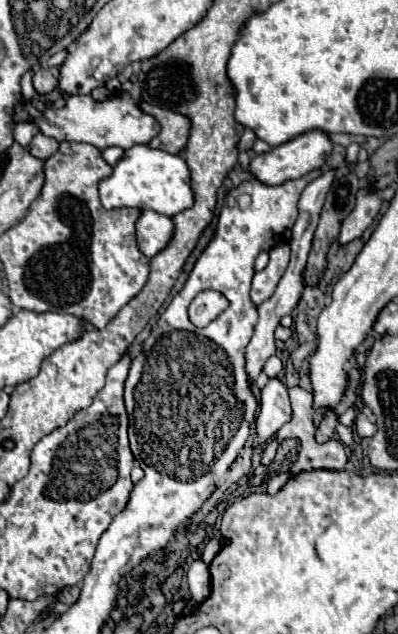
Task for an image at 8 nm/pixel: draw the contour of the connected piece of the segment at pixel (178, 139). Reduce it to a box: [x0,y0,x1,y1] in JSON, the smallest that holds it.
[139,102,191,154]

